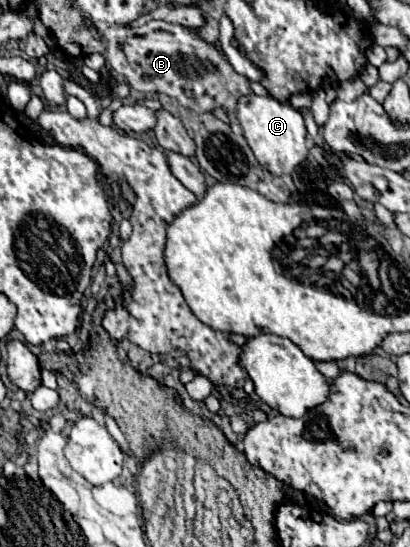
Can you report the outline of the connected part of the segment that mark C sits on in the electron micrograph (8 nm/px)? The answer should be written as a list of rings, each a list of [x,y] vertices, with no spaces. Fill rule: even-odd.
[[[244,95],[238,101],[236,107],[236,117],[244,129],[244,137],[254,151],[258,163],[268,169],[274,175],[282,173],[292,173],[296,165],[300,165],[306,159],[306,125],[302,115],[292,109],[290,105],[282,105],[270,95],[260,97],[260,95]]]

